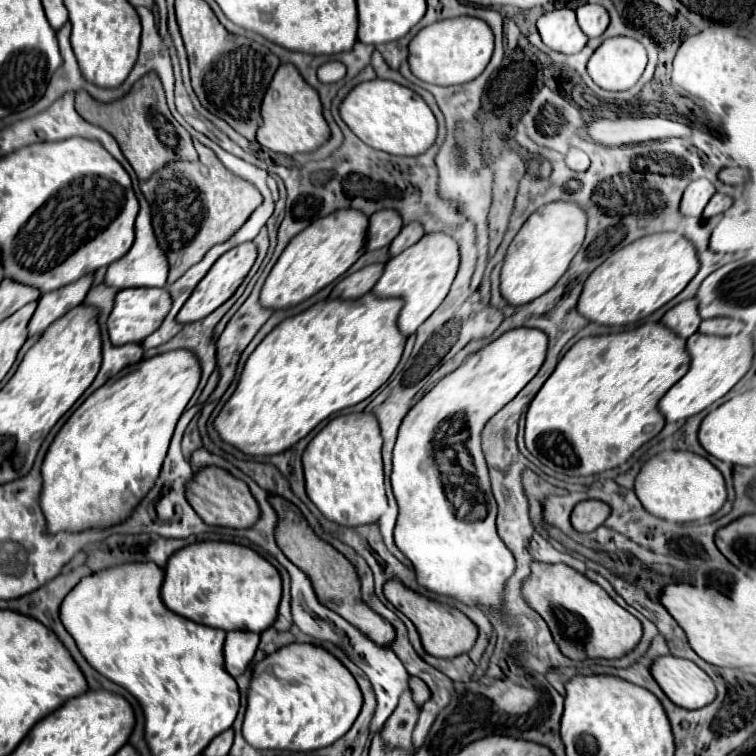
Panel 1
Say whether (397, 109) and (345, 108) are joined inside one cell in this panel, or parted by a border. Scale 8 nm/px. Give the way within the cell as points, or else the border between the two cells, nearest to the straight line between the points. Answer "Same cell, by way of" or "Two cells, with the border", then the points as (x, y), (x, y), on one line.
Same cell, by way of (371, 107)

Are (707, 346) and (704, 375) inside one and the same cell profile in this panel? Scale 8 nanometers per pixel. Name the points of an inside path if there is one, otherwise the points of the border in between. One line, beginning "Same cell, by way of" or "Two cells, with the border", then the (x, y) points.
Same cell, by way of (709, 360)

